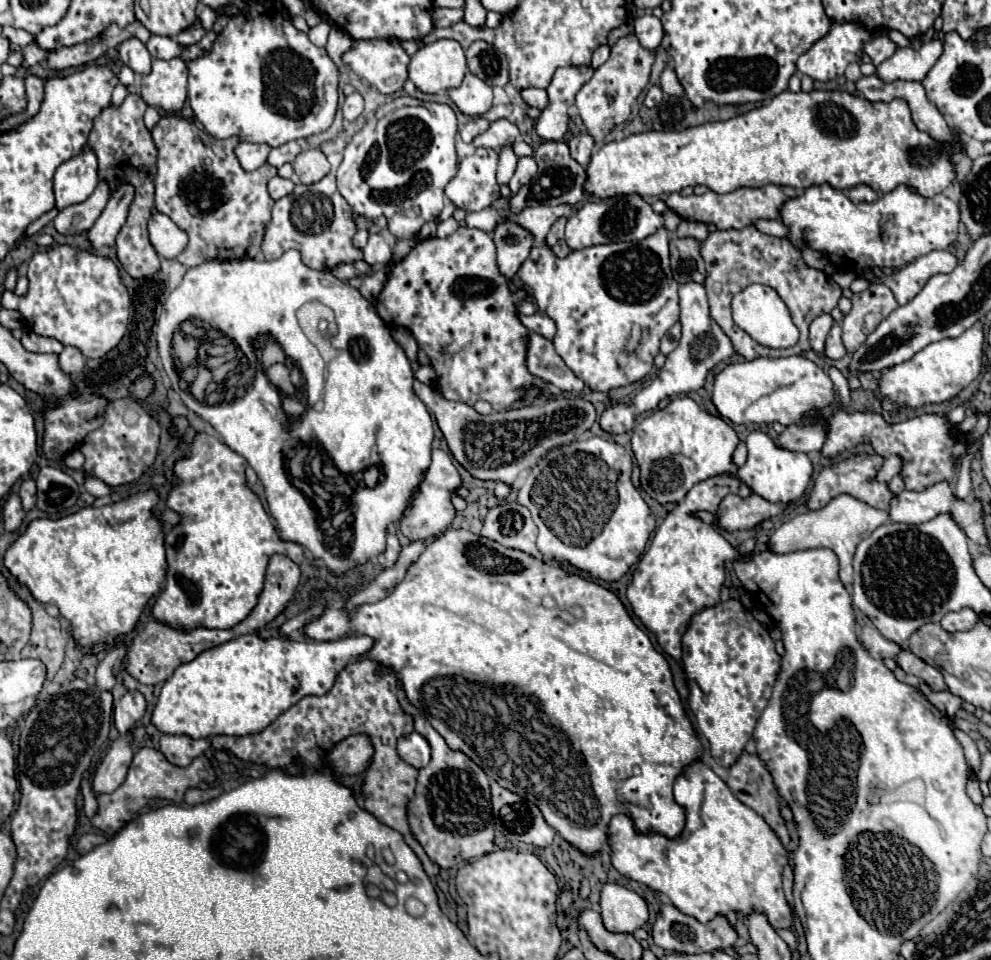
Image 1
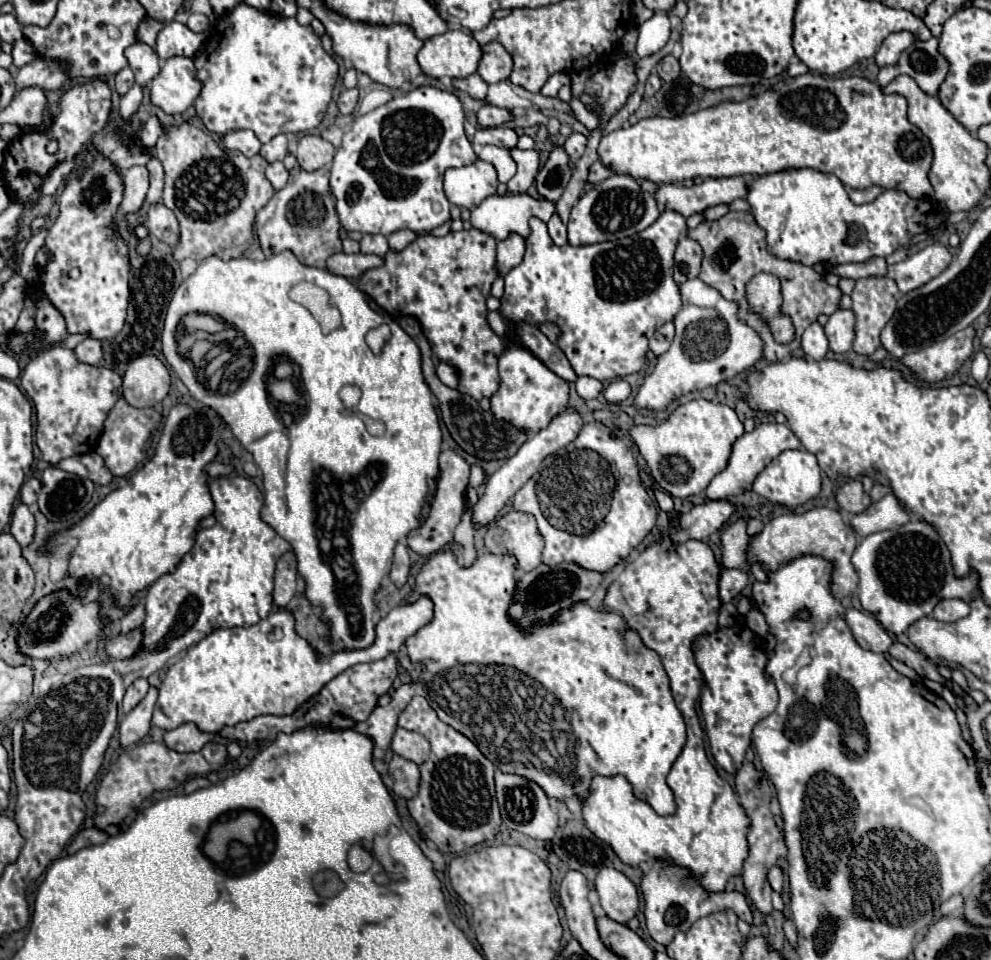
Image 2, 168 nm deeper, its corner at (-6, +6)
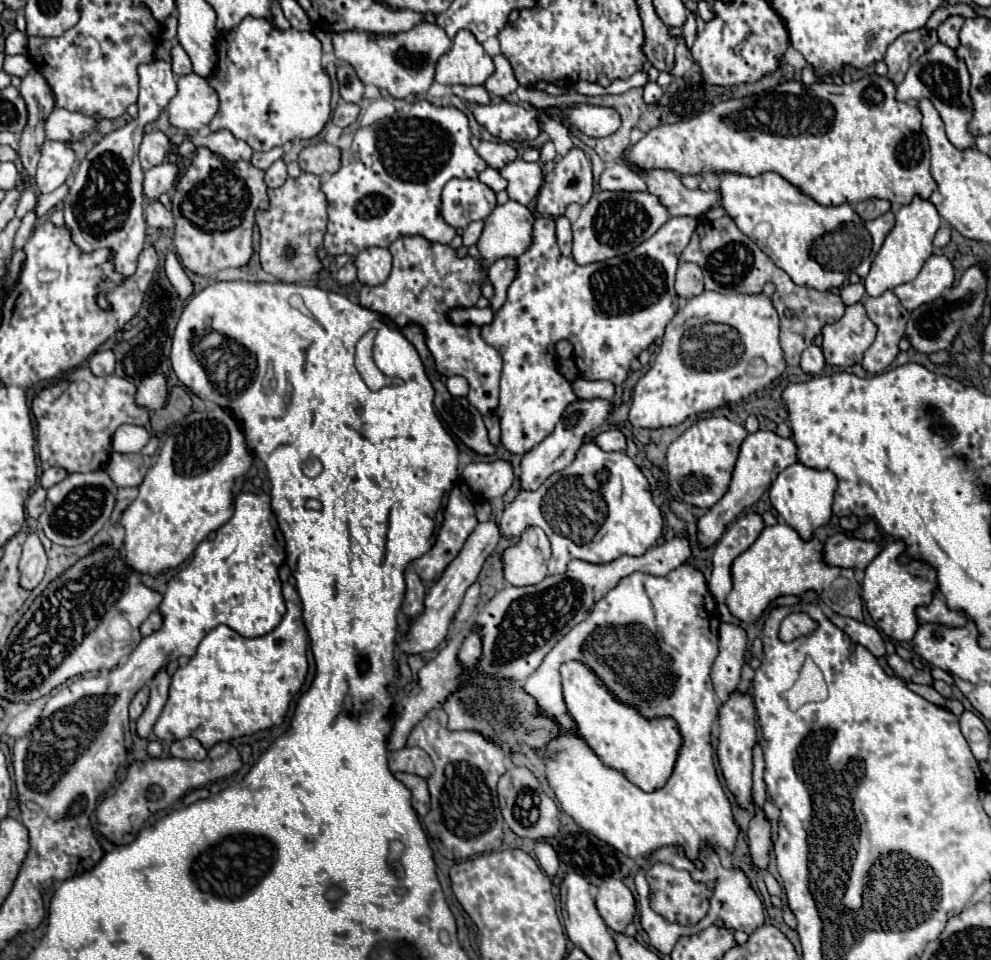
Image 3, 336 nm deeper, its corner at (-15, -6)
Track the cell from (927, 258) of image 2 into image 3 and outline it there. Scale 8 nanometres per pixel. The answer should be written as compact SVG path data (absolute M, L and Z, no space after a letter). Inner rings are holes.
M931 255L919 275L913 281L897 285L893 293L899 297L905 309L913 311L923 303L935 301L947 287L953 285L953 279L955 273L951 261L945 255Z

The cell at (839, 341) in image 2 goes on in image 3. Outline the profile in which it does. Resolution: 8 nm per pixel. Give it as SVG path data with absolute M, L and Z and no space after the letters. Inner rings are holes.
M861 303L845 309L843 319L823 327L825 361L835 367L851 367L863 359L863 353L875 341L877 327L867 317Z

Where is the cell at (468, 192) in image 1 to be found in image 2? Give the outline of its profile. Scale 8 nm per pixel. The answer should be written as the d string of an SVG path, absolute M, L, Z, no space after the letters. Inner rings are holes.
M476 161L460 169L448 169L444 173L444 193L446 199L464 209L476 209L480 201L494 195L498 187L496 171L486 161Z

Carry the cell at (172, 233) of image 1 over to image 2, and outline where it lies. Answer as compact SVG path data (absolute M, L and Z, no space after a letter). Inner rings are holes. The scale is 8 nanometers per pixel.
M162 201L148 207L146 227L150 233L154 233L156 239L170 243L170 245L178 245L178 235L180 235L178 221L176 221L174 213Z

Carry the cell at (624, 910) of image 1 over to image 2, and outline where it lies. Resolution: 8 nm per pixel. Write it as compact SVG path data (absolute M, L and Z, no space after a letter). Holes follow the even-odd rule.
M602 867L596 875L600 905L610 919L626 923L638 913L638 891L634 883L612 867Z

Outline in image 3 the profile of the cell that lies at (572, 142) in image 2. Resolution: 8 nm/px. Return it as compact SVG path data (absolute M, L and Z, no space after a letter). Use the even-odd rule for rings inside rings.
M573 147L551 173L545 175L537 195L537 211L547 215L563 215L569 203L585 205L593 195L591 159Z

